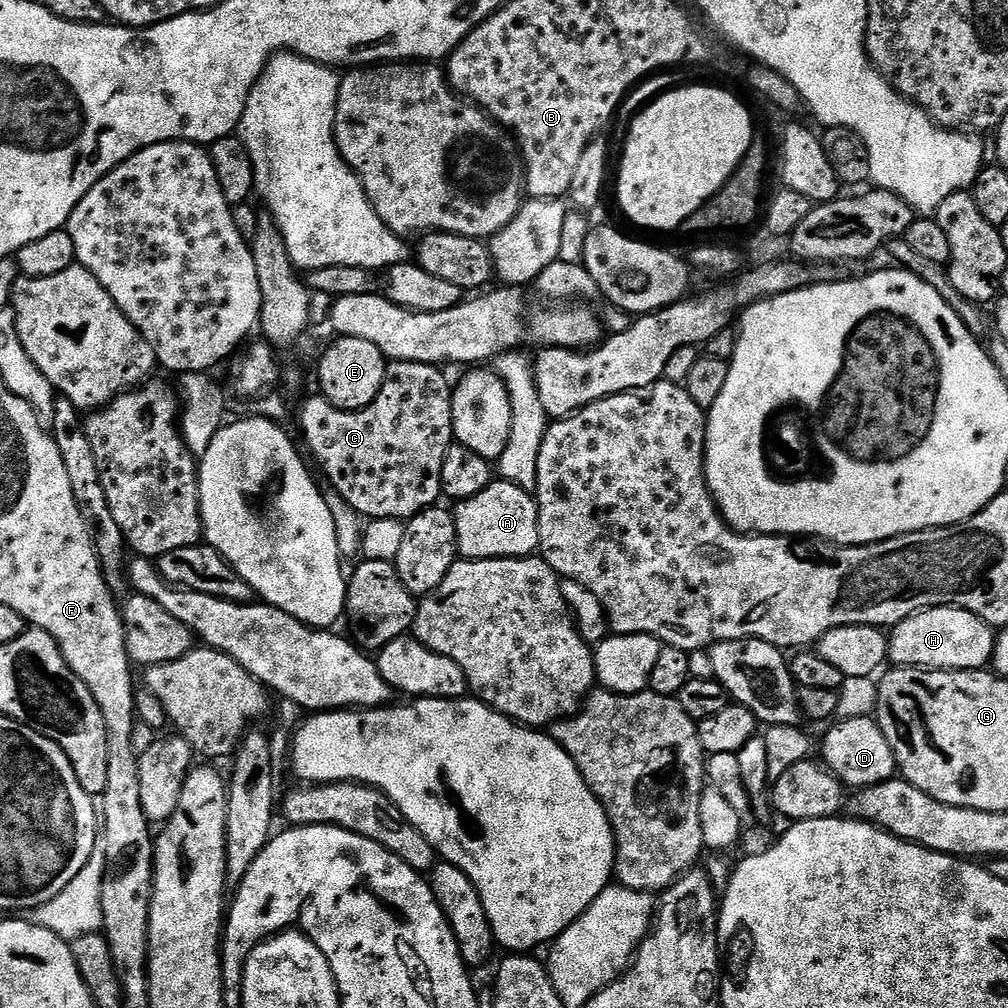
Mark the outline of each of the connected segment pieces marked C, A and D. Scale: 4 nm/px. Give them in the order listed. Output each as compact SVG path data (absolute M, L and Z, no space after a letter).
M391 361L382 390L370 406L357 412L341 412L320 394L310 397L301 406L303 447L312 451L333 490L363 518L394 518L407 522L422 510L433 507L439 501L436 499L441 499L442 458L446 458L446 450L454 443L452 384L443 372L437 365Z
M500 478L482 494L455 505L456 546L465 560L501 560L511 556L531 556L540 546L540 511L533 493Z
M872 716L850 718L833 723L824 736L823 763L852 790L869 788L893 779L898 769L894 750L890 750L890 742L886 742L886 734L882 734L879 724Z

